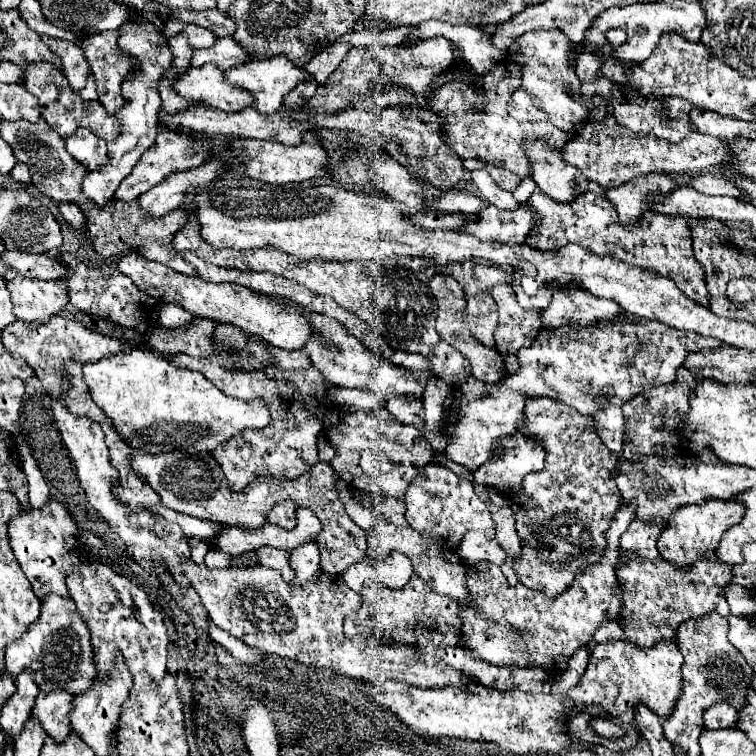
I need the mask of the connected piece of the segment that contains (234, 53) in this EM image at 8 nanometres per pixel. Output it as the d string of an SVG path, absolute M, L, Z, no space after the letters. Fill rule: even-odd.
M217 39L213 47L209 49L193 49L193 67L201 67L205 63L213 63L219 69L229 69L239 63L249 63L251 59L245 59L245 51L241 45L235 45L233 39Z

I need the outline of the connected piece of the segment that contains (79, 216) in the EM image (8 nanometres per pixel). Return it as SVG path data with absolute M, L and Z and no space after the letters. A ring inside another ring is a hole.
M59 203L59 211L67 223L71 223L73 227L83 227L85 217L77 203Z

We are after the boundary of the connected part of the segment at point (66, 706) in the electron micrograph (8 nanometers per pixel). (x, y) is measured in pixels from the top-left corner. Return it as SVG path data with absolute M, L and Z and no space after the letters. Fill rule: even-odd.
M62 689L49 693L40 691L35 701L35 709L31 713L31 717L41 723L45 733L57 745L65 741L65 737L69 735L67 733L67 713L71 711L71 701L73 697Z

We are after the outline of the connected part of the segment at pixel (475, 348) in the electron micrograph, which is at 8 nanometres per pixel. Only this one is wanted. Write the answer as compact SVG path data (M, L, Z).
M433 275L431 283L429 283L433 295L435 295L435 301L437 301L437 307L439 307L439 315L437 315L437 333L443 341L451 343L469 363L471 363L471 373L483 381L483 383L495 383L499 381L503 375L505 375L505 365L503 365L503 357L495 351L495 349L487 349L485 345L481 345L473 335L471 331L467 329L467 313L465 313L465 307L467 307L467 297L465 297L465 291L463 291L463 285L459 281L455 281L453 277L449 275Z

